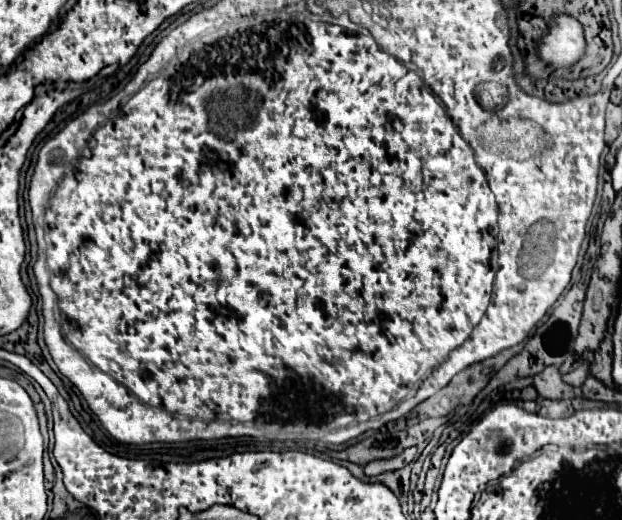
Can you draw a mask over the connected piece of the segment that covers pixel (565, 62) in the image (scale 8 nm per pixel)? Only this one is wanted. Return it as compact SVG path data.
M571 16L553 18L555 26L539 42L539 56L547 66L573 66L585 52L585 38L581 24Z

